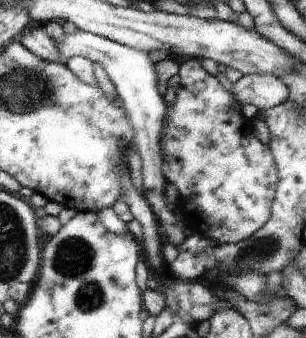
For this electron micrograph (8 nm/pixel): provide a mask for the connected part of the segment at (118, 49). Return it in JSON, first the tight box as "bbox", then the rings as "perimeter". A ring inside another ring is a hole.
{"bbox":[56,30,188,247],"perimeter":[[[77,30],[73,34],[65,34],[64,38],[56,43],[60,53],[60,61],[63,64],[67,63],[67,60],[73,56],[85,56],[87,59],[93,62],[100,63],[103,69],[107,72],[109,79],[113,82],[115,86],[115,93],[118,95],[124,110],[127,112],[127,117],[130,119],[130,124],[134,129],[134,145],[136,153],[142,159],[142,177],[144,183],[144,197],[153,213],[158,219],[158,223],[162,234],[168,237],[168,241],[179,247],[187,239],[187,234],[185,234],[185,229],[188,227],[183,221],[181,216],[177,217],[176,209],[170,209],[167,204],[169,201],[165,197],[165,187],[167,186],[167,181],[162,174],[162,149],[160,143],[162,140],[163,133],[163,121],[166,119],[166,105],[164,102],[163,90],[160,88],[159,76],[157,75],[157,70],[155,69],[155,63],[149,58],[149,53],[143,50],[138,50],[122,43],[113,41],[112,39],[91,33],[83,30]]]}

